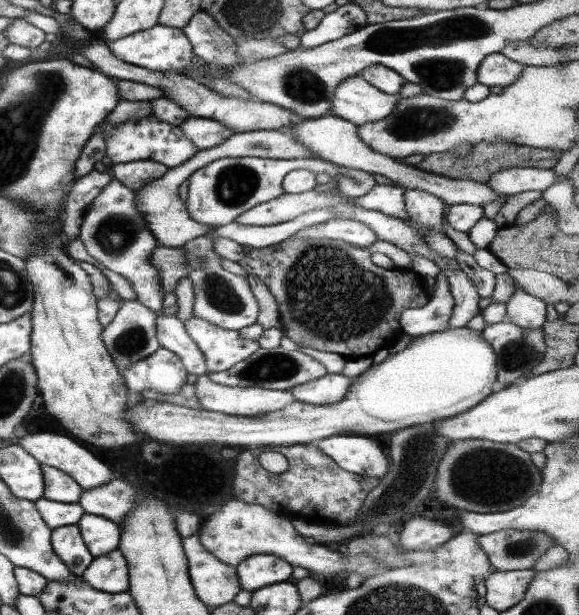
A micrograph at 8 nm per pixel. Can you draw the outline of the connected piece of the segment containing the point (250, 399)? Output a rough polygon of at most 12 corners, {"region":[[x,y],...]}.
{"region":[[198,375],[205,410],[233,416],[277,411],[293,402],[285,390],[232,388]]}

